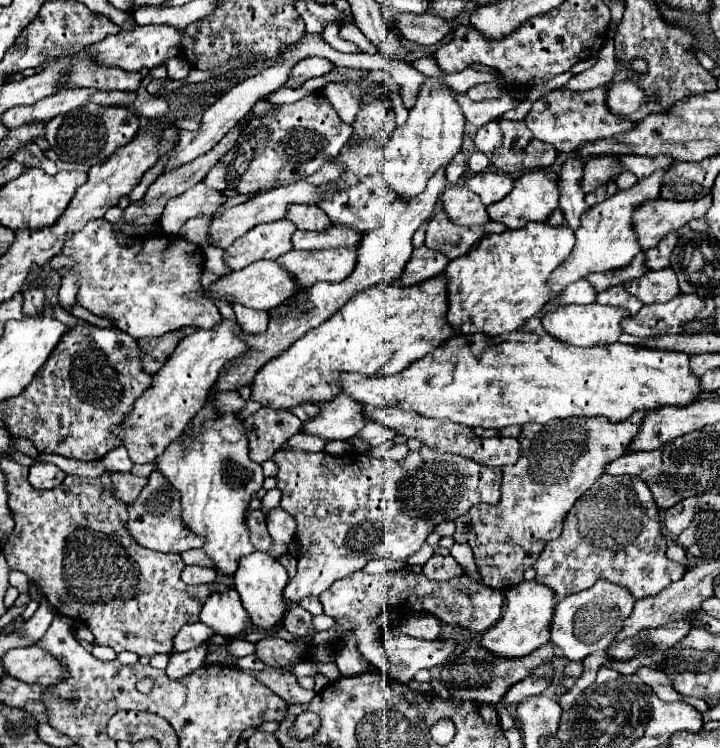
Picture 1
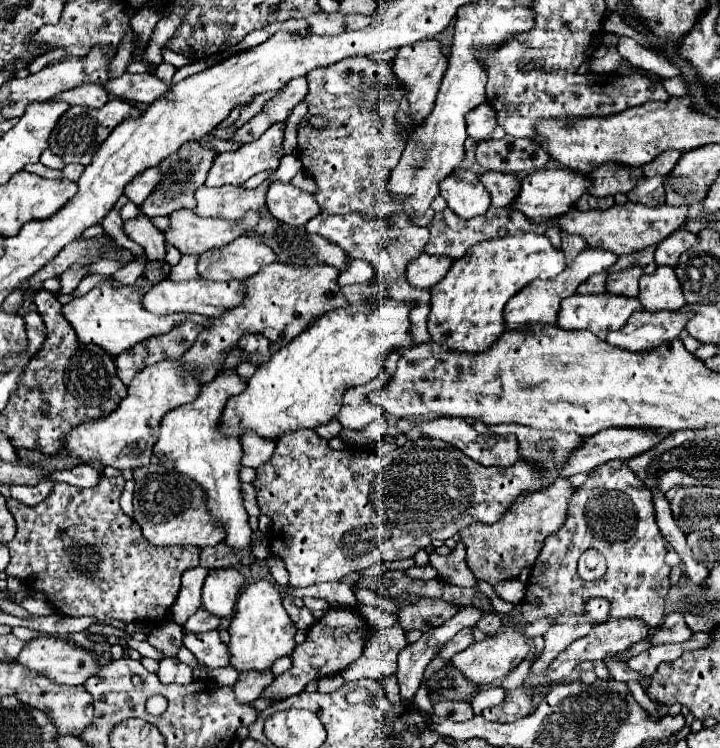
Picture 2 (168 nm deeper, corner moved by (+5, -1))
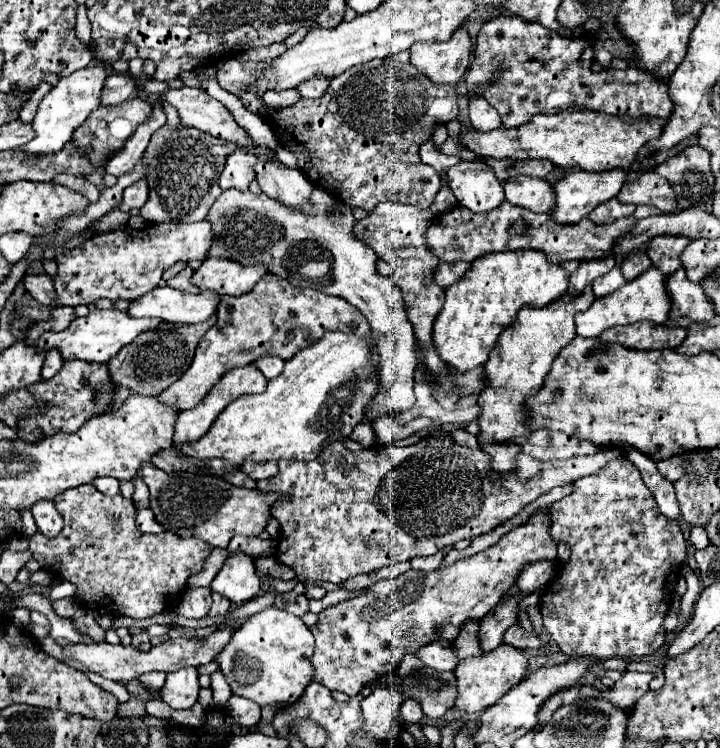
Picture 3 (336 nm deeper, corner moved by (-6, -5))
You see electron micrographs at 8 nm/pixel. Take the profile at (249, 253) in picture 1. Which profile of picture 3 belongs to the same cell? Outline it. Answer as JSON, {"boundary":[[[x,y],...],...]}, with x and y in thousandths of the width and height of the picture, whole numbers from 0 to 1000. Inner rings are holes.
{"boundary":[[[286,345],[267,366],[267,380],[278,388],[300,390],[306,396],[336,396],[372,366],[367,356],[336,356],[311,345]]]}

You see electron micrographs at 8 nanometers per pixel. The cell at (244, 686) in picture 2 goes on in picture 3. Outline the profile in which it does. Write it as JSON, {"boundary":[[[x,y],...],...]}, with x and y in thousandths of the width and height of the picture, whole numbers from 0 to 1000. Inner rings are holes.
{"boundary":[[[322,930],[314,947],[336,976],[347,976],[356,965],[361,965],[361,944],[350,936],[342,936],[336,930]]]}

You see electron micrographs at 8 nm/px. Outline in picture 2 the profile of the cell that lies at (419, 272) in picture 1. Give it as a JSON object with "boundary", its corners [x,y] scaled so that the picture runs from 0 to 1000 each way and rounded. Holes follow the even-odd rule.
{"boundary":[[[588,337],[585,342],[568,348],[563,369],[565,369],[568,380],[596,388],[601,380],[607,380],[618,369],[626,350],[629,348],[621,342],[599,342],[599,340]]]}

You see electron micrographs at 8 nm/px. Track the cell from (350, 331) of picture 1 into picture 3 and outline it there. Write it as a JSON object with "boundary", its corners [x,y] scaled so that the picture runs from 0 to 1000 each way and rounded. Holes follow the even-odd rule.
{"boundary":[[[456,444],[444,457],[397,484],[394,497],[372,511],[367,527],[342,527],[317,540],[278,591],[256,594],[250,607],[242,596],[219,604],[208,620],[228,631],[267,628],[283,634],[283,628],[275,628],[272,615],[308,612],[325,626],[336,626],[339,615],[439,615],[461,588],[483,586],[489,572],[506,561],[506,540],[525,524],[519,508],[525,487],[519,449],[503,455],[492,447]]]}

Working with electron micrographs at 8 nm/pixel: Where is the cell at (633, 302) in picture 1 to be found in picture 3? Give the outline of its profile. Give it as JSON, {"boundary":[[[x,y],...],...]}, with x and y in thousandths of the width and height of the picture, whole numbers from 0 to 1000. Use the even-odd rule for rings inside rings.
{"boundary":[[[881,337],[872,340],[864,350],[864,366],[869,374],[881,374],[883,369],[889,369],[892,364],[897,364],[906,356],[906,350],[900,348],[897,337]]]}

